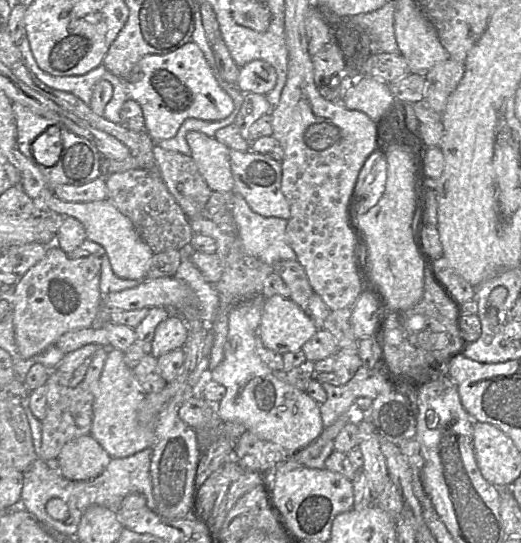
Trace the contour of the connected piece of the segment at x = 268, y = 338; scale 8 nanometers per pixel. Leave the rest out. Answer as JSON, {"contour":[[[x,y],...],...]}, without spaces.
{"contour":[[[264,298],[257,337],[267,349],[281,355],[299,351],[318,330],[291,298]]]}

